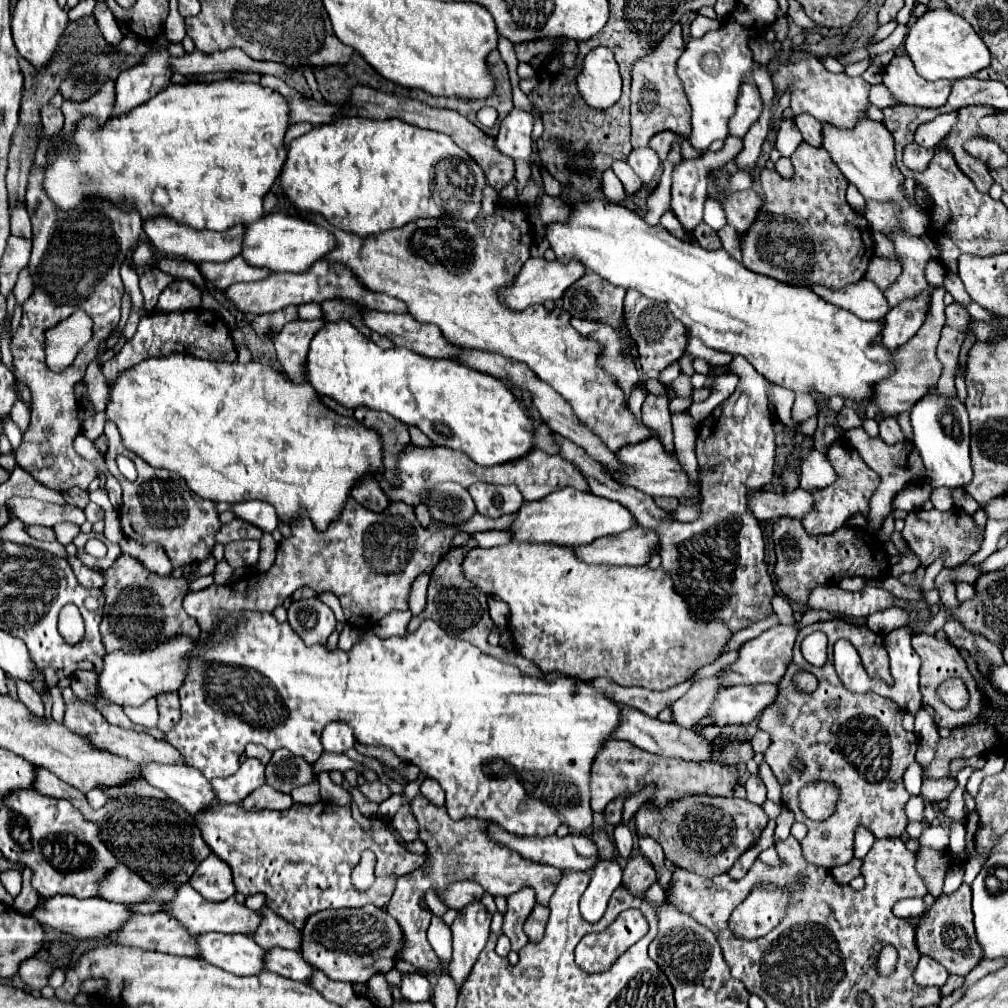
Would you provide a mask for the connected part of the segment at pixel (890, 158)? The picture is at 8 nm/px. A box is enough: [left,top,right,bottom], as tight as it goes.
[822,116,928,236]

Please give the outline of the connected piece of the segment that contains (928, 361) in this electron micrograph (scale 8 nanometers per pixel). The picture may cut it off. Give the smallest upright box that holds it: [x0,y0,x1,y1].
[872,285,946,416]

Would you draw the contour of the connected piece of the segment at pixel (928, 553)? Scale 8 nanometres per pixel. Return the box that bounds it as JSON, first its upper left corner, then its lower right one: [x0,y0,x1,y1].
[902,510,980,568]

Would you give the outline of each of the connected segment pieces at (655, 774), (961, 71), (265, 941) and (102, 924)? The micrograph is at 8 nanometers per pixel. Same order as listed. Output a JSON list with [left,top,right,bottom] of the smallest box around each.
[[590,740,736,812],[904,10,990,80],[250,904,300,950],[30,896,130,938]]

